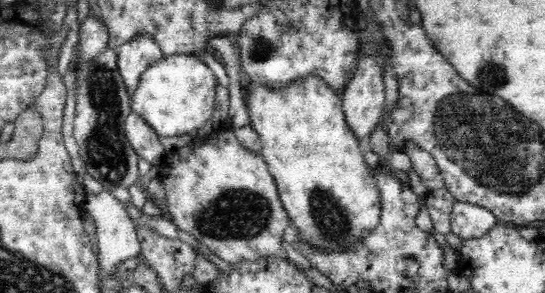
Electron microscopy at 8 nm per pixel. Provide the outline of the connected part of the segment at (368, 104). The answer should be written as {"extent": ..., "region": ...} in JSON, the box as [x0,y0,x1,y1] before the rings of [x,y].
{"extent":[342,56,384,140],"region":[[[364,56],[358,60],[356,74],[342,92],[344,112],[350,128],[364,140],[380,126],[384,112],[384,64],[376,64],[374,58]]]}

